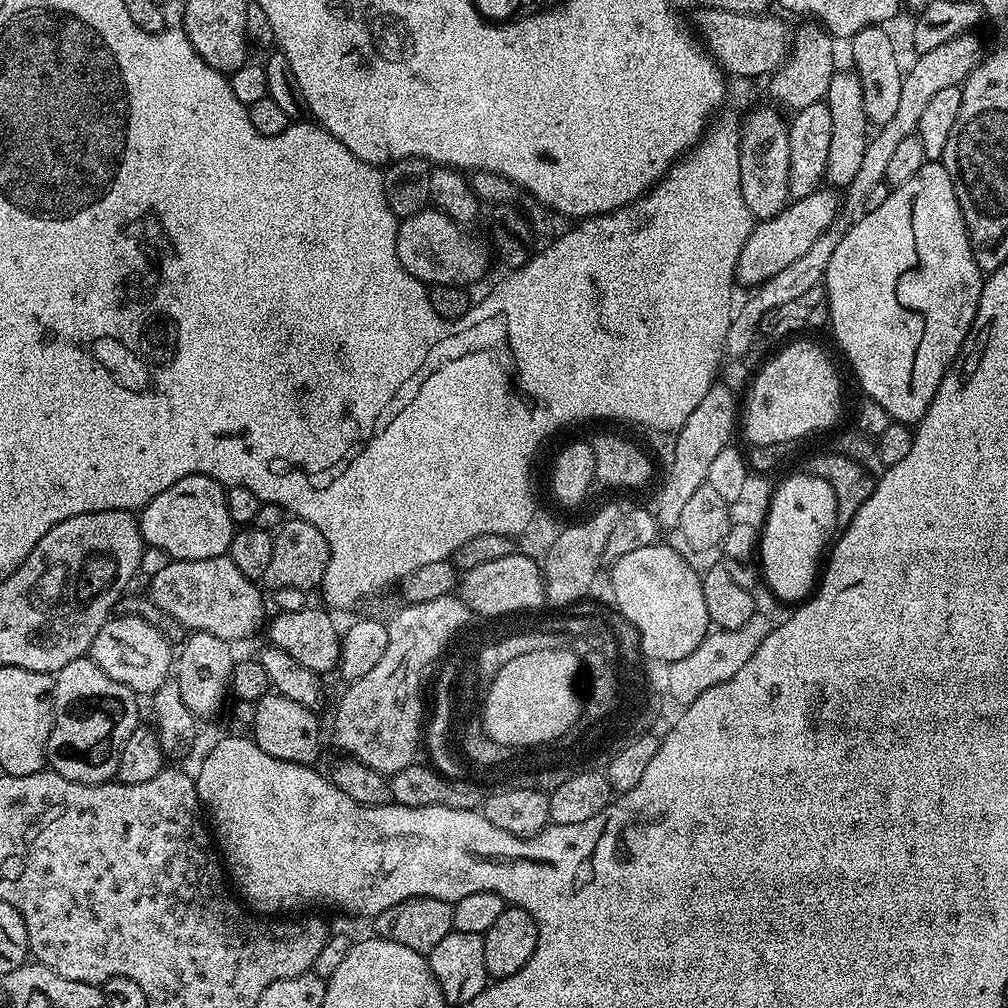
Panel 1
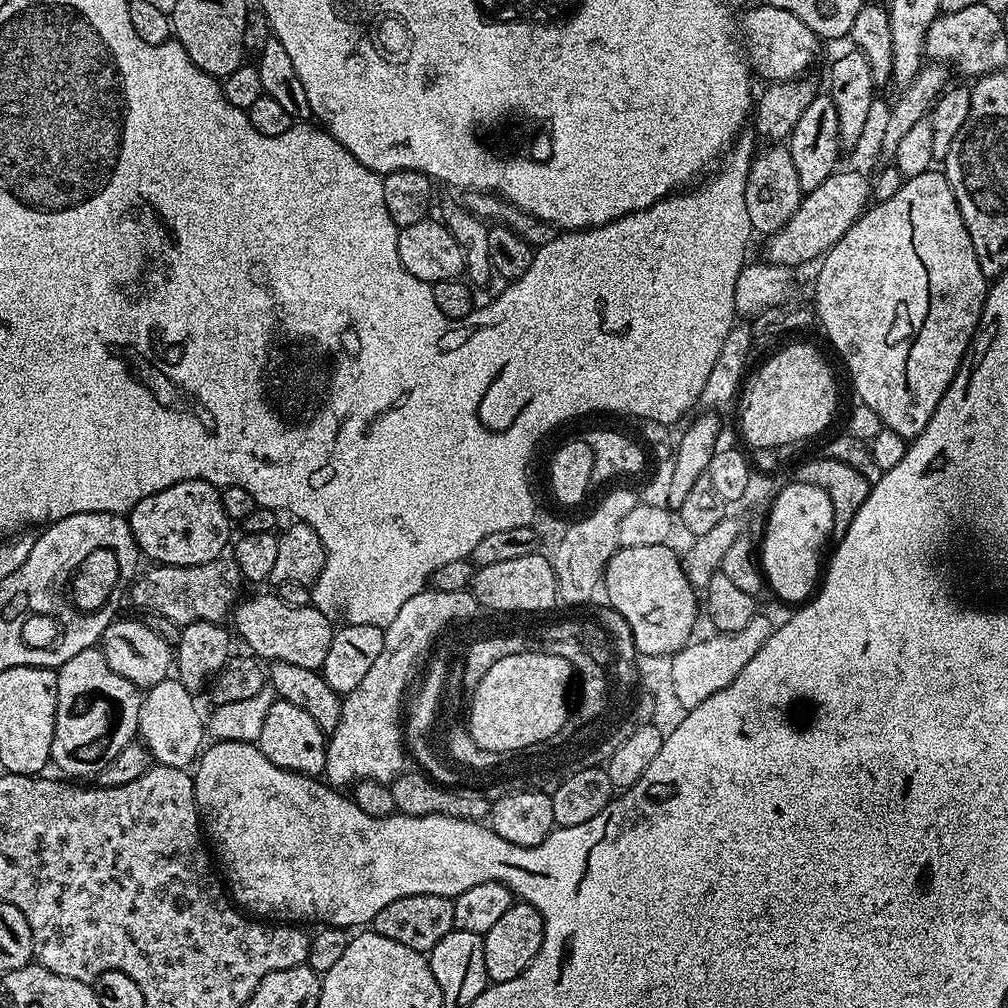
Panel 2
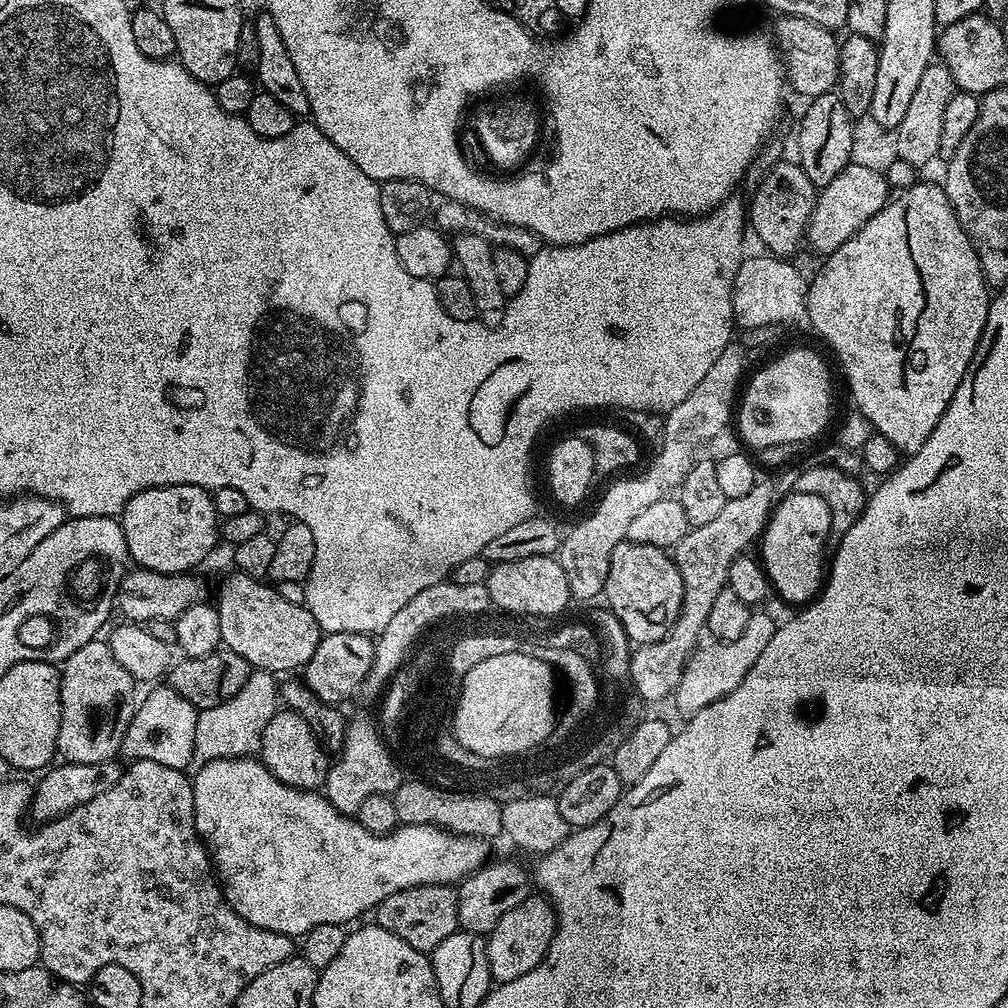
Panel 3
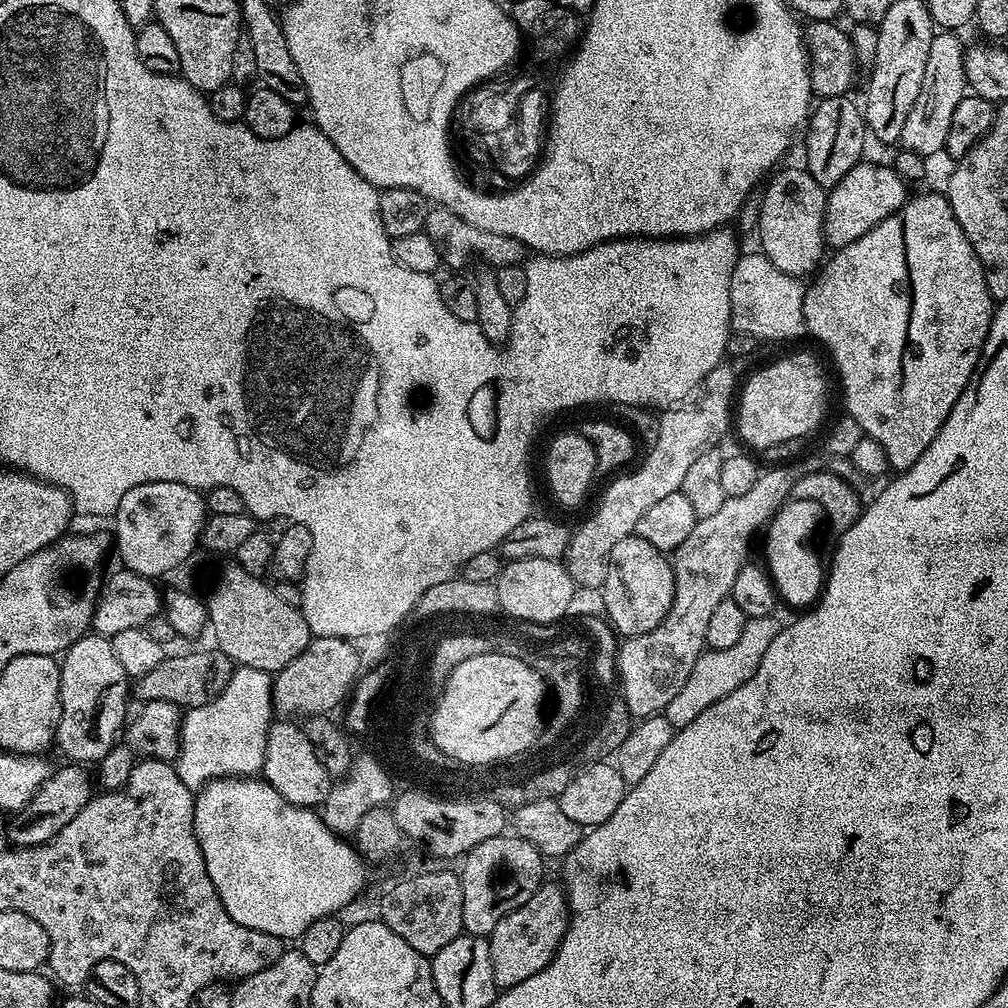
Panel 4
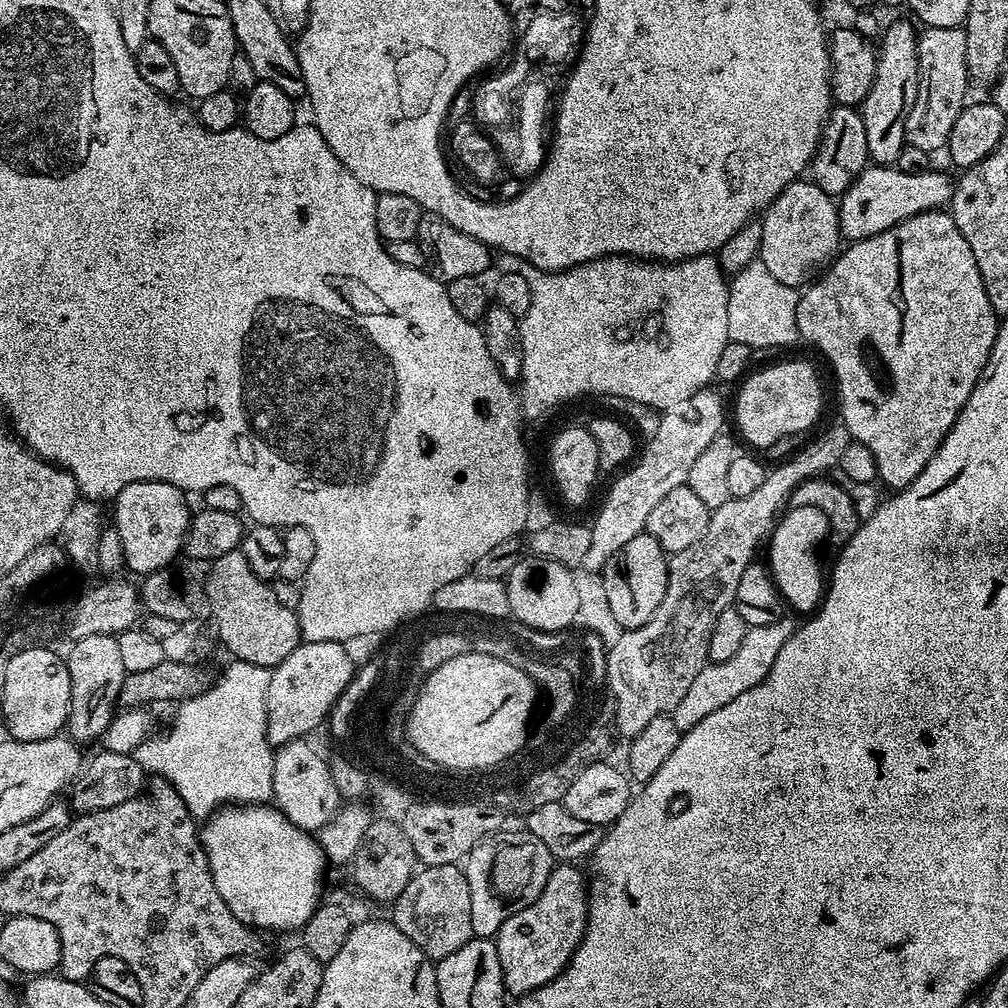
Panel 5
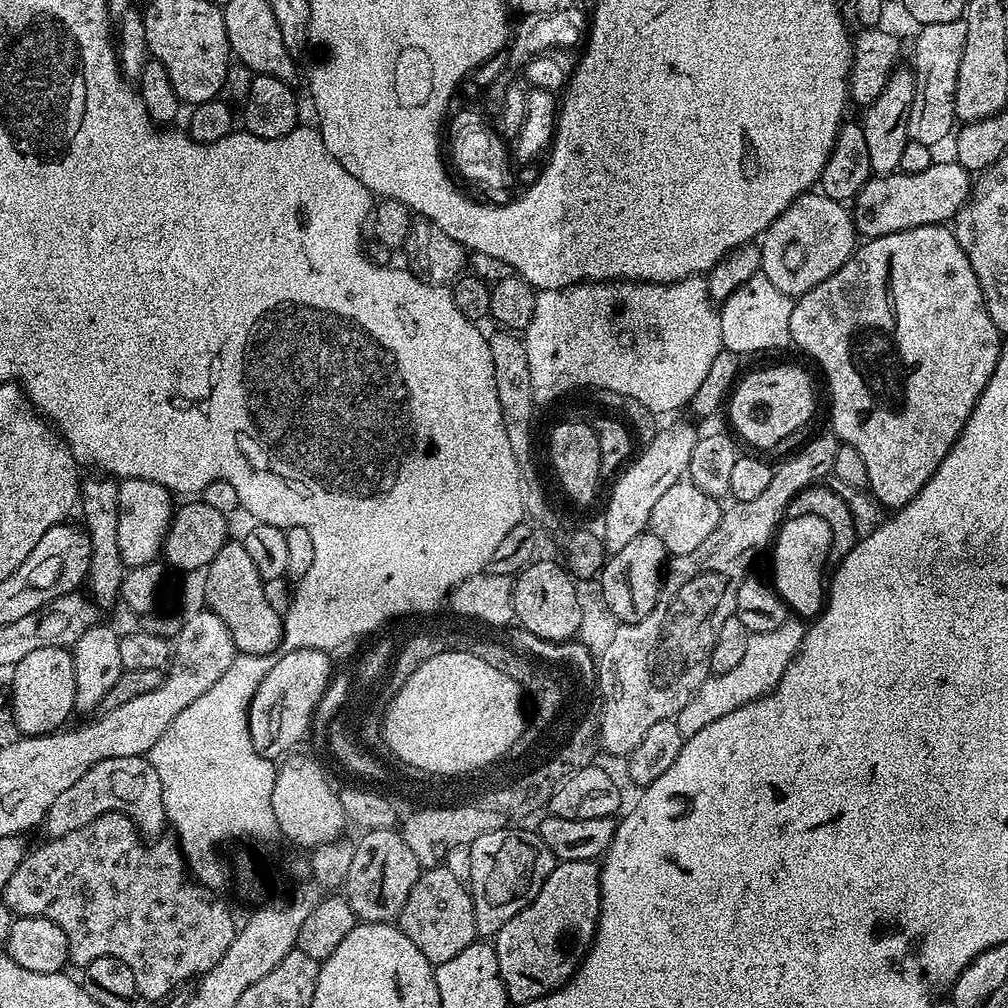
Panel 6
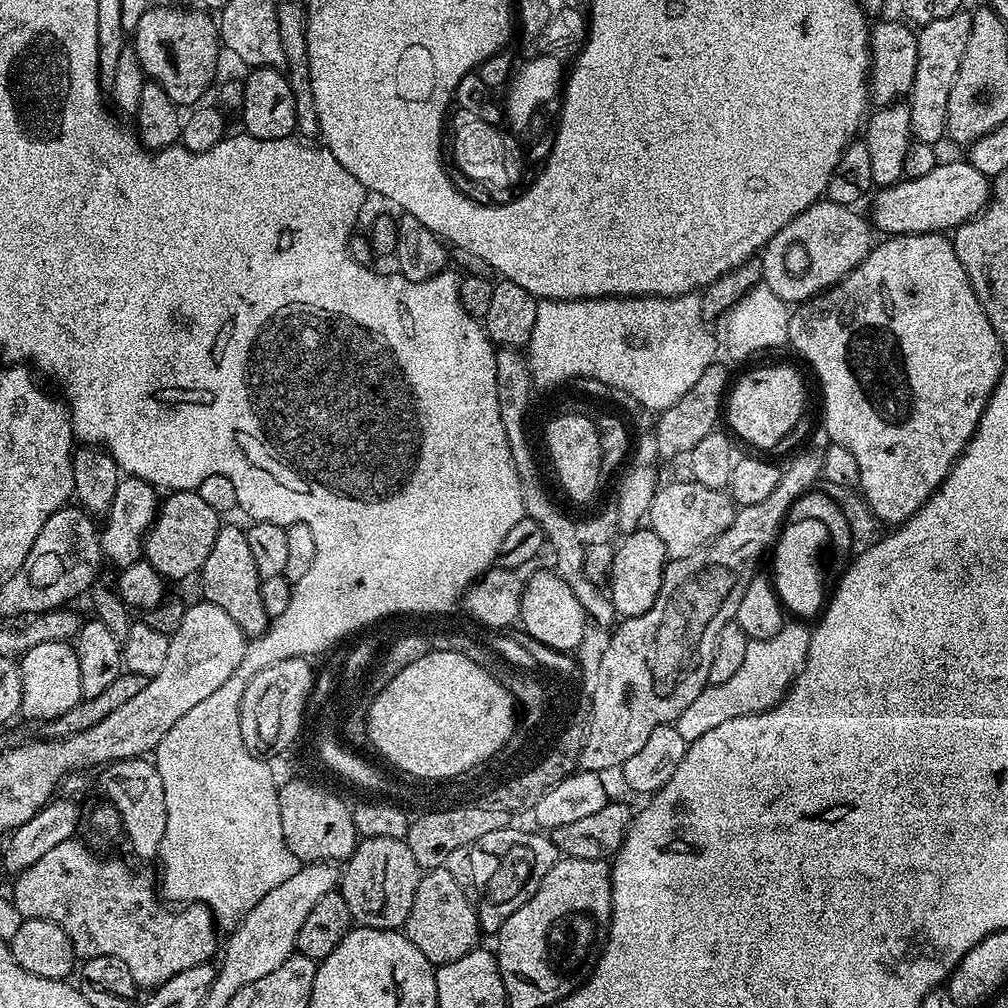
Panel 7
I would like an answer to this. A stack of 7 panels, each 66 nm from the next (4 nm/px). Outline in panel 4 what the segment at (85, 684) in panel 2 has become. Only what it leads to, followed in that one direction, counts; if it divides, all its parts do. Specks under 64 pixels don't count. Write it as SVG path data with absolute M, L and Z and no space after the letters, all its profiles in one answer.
M85 634L78 638L62 653L60 666L60 721L56 727L55 743L60 744L62 751L68 755L67 759L72 762L88 762L95 760L100 762L117 743L116 735L121 735L128 714L128 696L130 700L130 677L128 672L118 662L118 654L114 654L114 646L111 639L99 634Z

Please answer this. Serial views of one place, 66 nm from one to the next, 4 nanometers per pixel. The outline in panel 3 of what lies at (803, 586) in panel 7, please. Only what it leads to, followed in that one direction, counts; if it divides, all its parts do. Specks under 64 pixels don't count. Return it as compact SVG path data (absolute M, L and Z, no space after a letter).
M792 490L776 505L767 528L762 532L762 563L771 587L784 600L804 606L821 591L826 576L824 543L830 540L830 506L818 494L802 494Z

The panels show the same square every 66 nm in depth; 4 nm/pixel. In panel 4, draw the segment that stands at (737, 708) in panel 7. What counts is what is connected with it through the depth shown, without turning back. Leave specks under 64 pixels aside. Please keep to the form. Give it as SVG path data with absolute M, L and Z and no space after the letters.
M775 615L770 616L749 616L746 622L746 630L742 630L742 638L734 642L726 650L714 650L708 648L701 652L698 662L694 662L694 670L690 670L690 678L686 678L686 686L674 694L674 699L664 707L663 716L671 722L673 729L685 728L702 710L706 710L711 704L716 704L726 694L734 694L738 686L742 686L758 670L762 662L762 654L770 647L770 642L778 638L782 627L781 621L776 621Z

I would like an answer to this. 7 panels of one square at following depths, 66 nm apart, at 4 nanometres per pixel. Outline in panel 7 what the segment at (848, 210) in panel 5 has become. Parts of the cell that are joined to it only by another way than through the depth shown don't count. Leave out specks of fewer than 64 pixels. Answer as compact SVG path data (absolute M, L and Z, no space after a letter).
M967 159L948 160L945 164L944 161L938 162L934 166L934 170L930 170L930 174L925 174L923 178L905 178L898 181L897 184L890 185L889 188L880 188L871 197L873 200L870 223L877 233L884 232L880 234L887 234L888 236L909 236L923 232L948 234L961 228L967 220L973 220L988 204L989 195L989 177L984 176L982 170L974 170L974 166L969 164Z

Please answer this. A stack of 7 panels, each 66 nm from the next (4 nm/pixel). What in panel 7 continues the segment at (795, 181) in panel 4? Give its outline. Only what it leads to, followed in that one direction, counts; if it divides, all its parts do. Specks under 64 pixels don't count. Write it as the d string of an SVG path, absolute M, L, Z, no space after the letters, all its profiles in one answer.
M821 198L802 210L798 218L786 222L786 226L782 226L782 230L778 230L778 234L774 234L762 249L763 283L778 298L796 306L825 292L829 286L850 274L850 270L858 267L874 246L871 223L865 217L863 220L856 211L855 207Z

